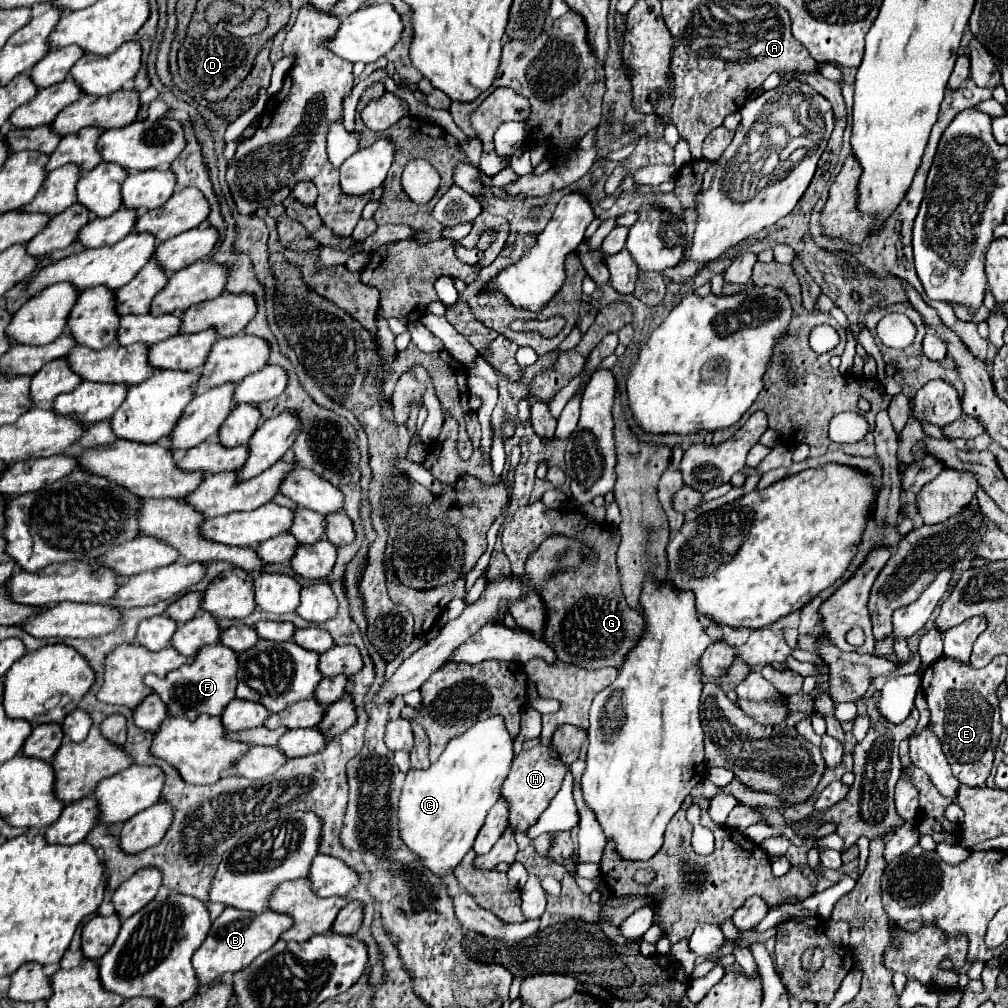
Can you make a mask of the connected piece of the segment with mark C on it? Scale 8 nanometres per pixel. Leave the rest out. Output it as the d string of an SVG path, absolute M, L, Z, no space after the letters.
M496 714L488 720L476 722L472 728L448 742L436 764L426 770L410 770L406 774L398 812L400 838L426 864L426 868L430 868L446 882L460 924L466 930L502 940L506 946L516 946L532 936L538 930L540 918L522 924L502 924L498 916L486 912L486 908L480 908L472 896L468 896L468 892L458 886L454 866L460 864L464 854L472 848L478 828L484 824L488 810L498 802L500 788L508 776L508 768L512 768L512 760L514 740L506 730L504 718Z

